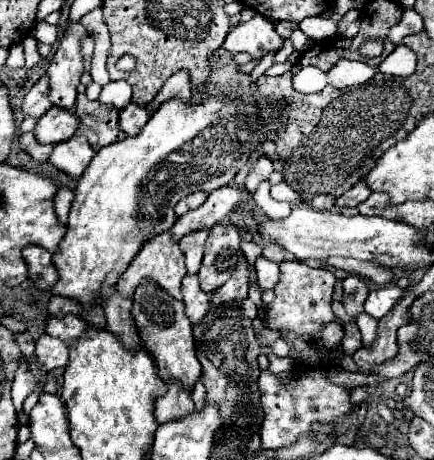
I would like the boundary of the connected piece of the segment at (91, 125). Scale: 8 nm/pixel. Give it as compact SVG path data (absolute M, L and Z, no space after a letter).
M77 95L77 105L75 105L73 113L79 119L79 127L77 127L75 135L87 137L87 141L91 143L91 147L95 151L99 151L103 145L111 145L111 143L123 141L127 137L119 129L117 123L101 123L97 117L87 115L87 97L85 95Z

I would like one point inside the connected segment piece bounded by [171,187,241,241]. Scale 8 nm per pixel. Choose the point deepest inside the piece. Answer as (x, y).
(221, 202)

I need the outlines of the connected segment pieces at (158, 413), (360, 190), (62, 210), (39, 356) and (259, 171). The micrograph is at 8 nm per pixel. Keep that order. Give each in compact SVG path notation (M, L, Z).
M171 383L167 395L159 397L155 403L155 417L159 423L167 423L167 419L179 419L179 415L187 415L187 411L193 409L191 395L179 383Z
M359 181L359 183L353 185L345 195L341 195L341 197L335 201L335 205L337 205L337 207L355 207L357 203L363 203L369 195L371 195L371 189L369 189L363 181Z
M61 187L61 189L57 191L57 197L55 197L55 211L57 211L57 217L59 217L61 223L67 223L67 213L69 213L73 195L75 195L75 191L69 189L69 187Z
M47 333L39 337L35 349L35 361L43 373L57 367L67 367L67 359L69 359L69 349L61 339L49 337Z
M265 155L259 157L257 163L253 165L251 173L249 173L247 179L245 179L245 187L247 187L247 191L249 191L249 193L255 193L257 185L259 185L263 179L269 179L271 171L273 171L273 163L271 163Z

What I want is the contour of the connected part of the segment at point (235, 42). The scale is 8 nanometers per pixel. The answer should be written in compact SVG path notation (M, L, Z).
M255 15L251 21L231 29L223 47L233 55L249 53L253 61L259 61L269 51L279 51L283 47L283 39L277 35L273 21L263 15Z

